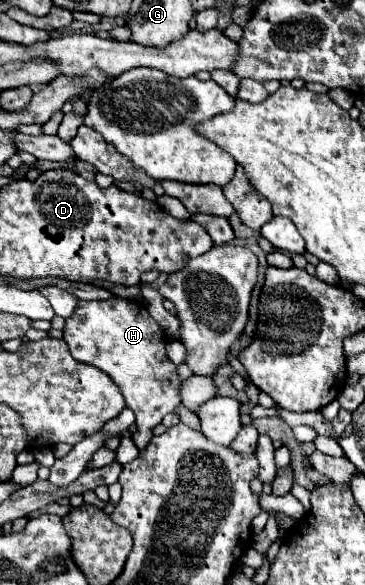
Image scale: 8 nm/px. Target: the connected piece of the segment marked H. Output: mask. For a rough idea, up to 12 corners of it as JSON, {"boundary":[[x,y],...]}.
{"boundary":[[78,302],[64,342],[136,414],[140,454],[180,404],[142,302]]}

